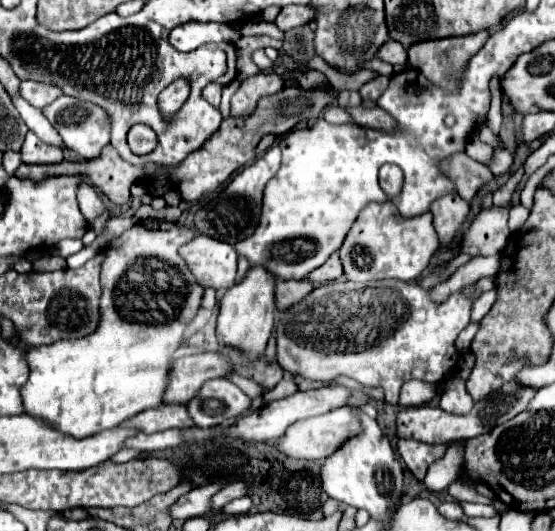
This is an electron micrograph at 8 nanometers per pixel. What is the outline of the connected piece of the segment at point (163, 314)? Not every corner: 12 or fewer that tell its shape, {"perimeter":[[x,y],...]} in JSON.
{"perimeter":[[138,222],[104,246],[102,318],[26,352],[28,416],[86,438],[162,404],[204,294]]}

